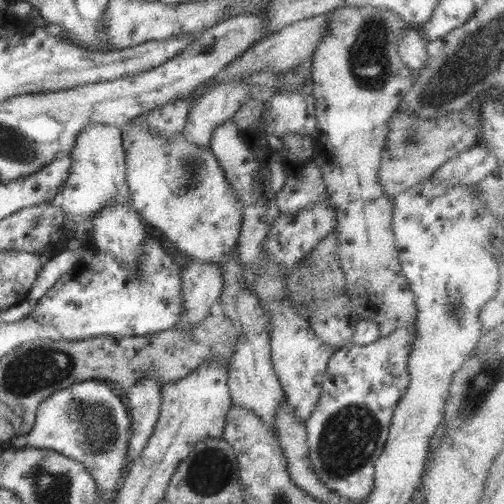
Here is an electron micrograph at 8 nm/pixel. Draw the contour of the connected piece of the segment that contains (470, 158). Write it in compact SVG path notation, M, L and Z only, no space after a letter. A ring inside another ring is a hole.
M474 146L446 160L431 176L455 186L478 184L498 168L496 157L486 147Z

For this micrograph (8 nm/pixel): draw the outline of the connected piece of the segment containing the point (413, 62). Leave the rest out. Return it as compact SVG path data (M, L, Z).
M408 28L400 31L398 35L397 53L401 57L402 63L410 71L420 71L427 66L429 54L426 51L427 41L419 29Z

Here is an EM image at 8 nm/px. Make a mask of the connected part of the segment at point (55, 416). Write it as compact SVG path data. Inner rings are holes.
M97 379L84 380L82 382L79 382L78 384L72 384L72 386L64 388L64 390L56 390L56 392L53 392L50 396L48 396L48 398L45 398L40 403L40 406L38 407L38 410L36 412L35 424L32 427L32 430L30 430L30 432L28 432L28 434L24 436L16 436L12 438L11 442L12 446L16 448L26 448L26 446L30 446L30 448L46 448L46 450L53 450L62 453L64 456L70 457L74 460L78 460L79 463L82 463L84 466L86 466L86 469L90 471L90 476L96 479L96 485L98 485L97 495L102 495L102 497L110 497L110 500L106 500L106 503L108 503L108 501L112 501L112 499L115 499L115 496L117 495L117 490L119 490L123 478L125 477L125 474L127 474L127 470L129 469L126 468L126 465L130 466L130 458L128 458L128 441L130 441L130 439L131 416L128 412L128 406L126 404L126 401L122 396L114 394L114 392L112 392L108 385Z

